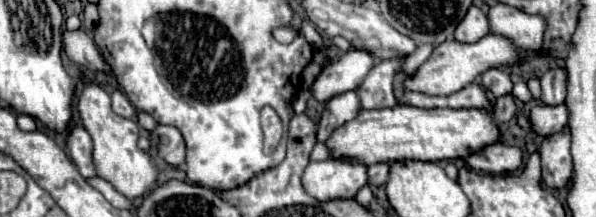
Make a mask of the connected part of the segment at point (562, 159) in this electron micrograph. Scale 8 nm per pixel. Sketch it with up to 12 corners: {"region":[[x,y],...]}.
{"region":[[570,129],[540,145],[542,179],[562,189],[572,177]]}

